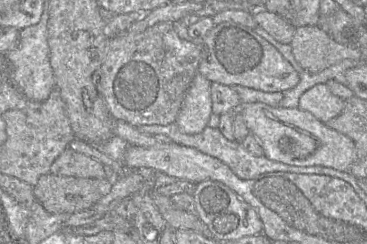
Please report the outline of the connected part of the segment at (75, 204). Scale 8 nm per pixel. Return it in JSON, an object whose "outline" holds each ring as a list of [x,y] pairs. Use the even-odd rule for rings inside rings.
{"outline":[[[48,173],[42,175],[33,193],[37,202],[51,214],[73,214],[92,207],[108,194],[113,180],[77,178]]]}

